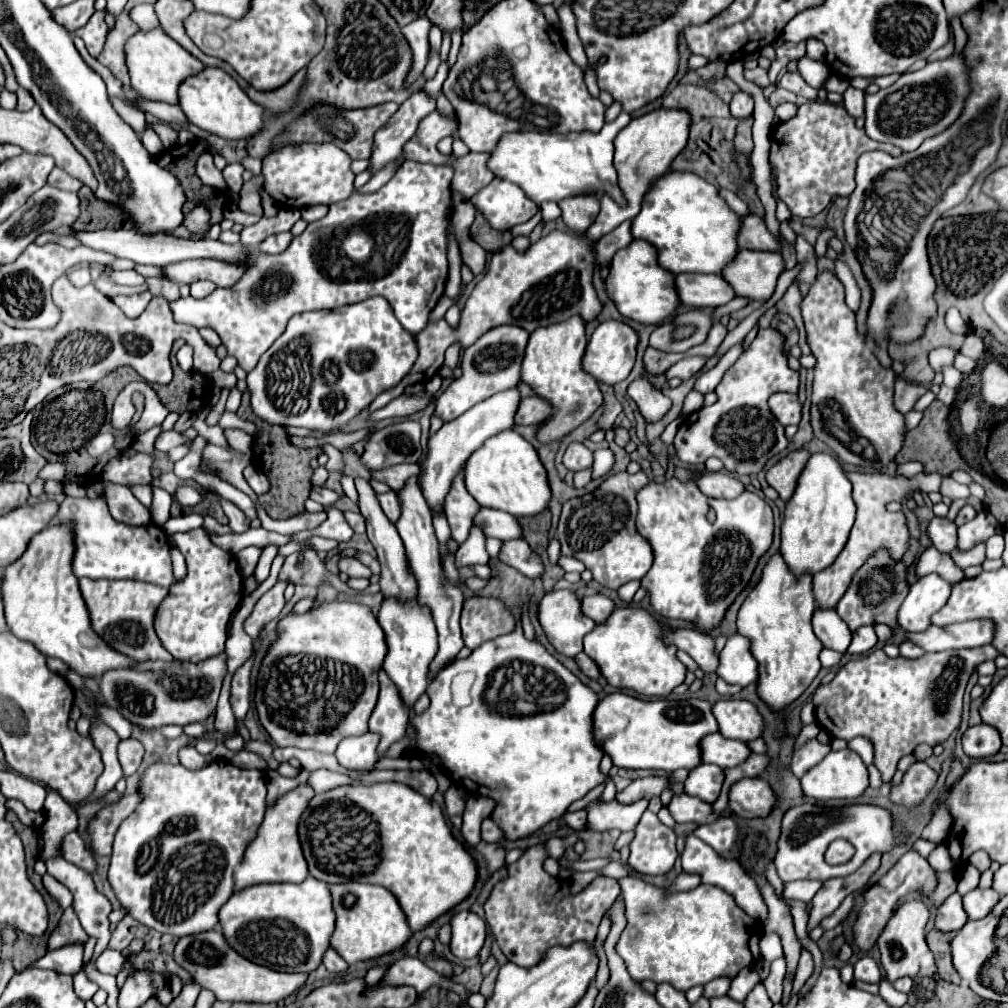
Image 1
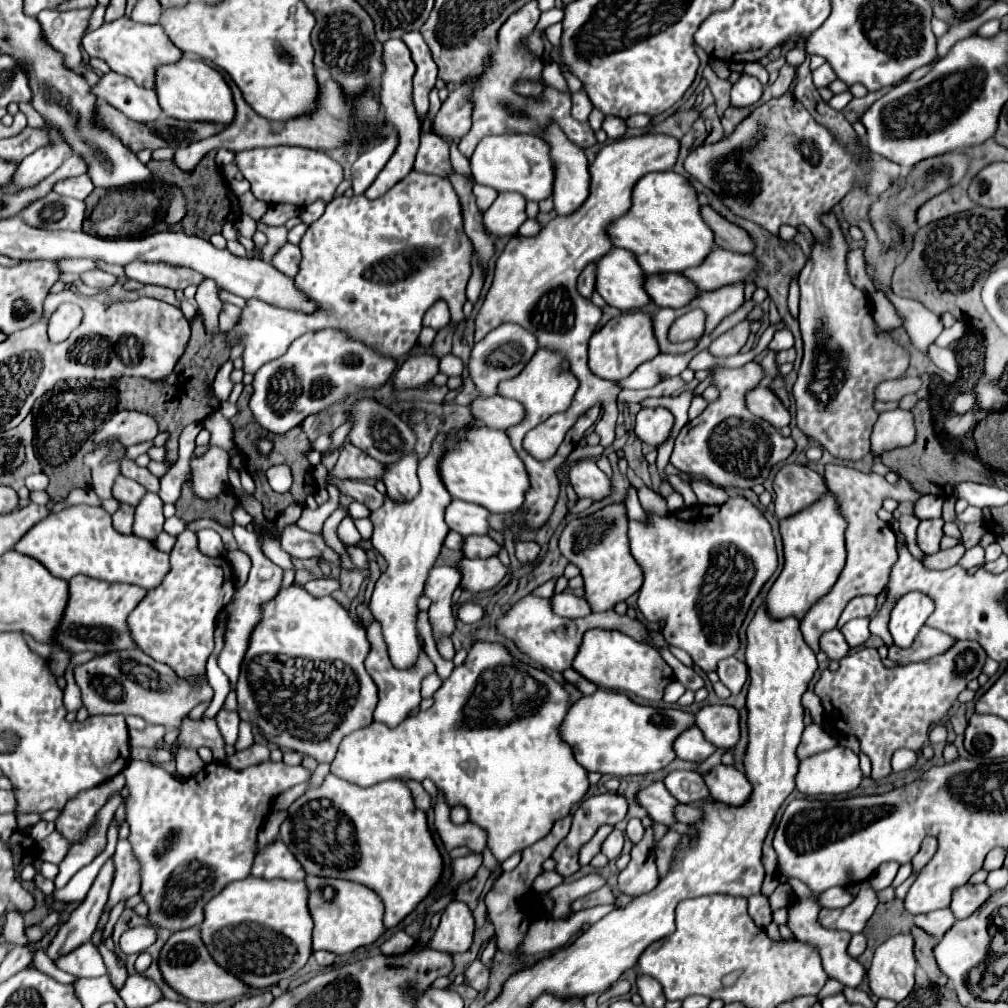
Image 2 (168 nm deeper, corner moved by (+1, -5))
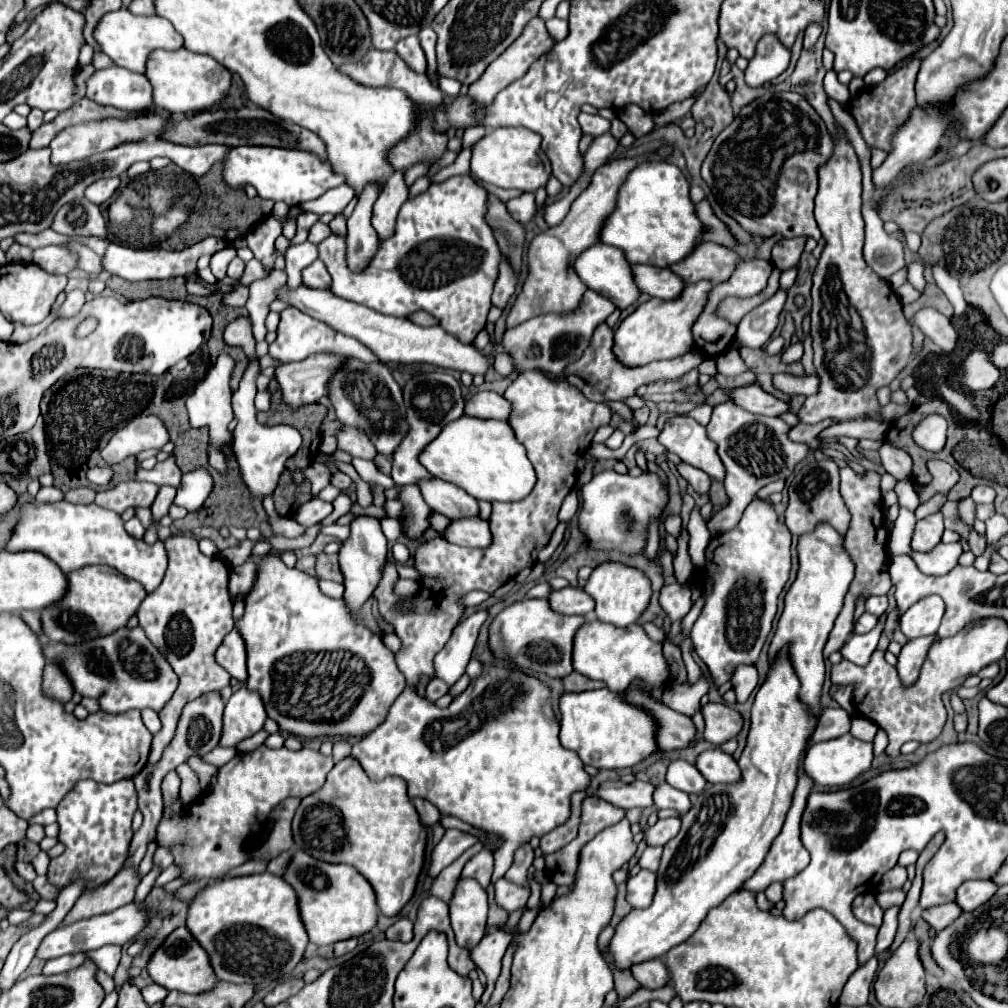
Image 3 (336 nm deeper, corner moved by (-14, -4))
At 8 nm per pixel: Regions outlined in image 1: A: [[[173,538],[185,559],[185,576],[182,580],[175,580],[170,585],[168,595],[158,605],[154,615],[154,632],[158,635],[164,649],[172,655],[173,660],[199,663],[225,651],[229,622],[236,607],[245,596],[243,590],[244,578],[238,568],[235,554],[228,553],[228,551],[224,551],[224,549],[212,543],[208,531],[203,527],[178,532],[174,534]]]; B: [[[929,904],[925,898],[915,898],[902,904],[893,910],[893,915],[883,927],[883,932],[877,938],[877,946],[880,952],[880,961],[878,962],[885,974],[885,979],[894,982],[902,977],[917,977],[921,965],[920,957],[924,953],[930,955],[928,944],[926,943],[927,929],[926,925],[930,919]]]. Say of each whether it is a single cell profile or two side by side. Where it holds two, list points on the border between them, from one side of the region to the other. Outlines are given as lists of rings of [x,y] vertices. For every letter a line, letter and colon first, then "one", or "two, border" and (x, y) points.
A: one
B: one

